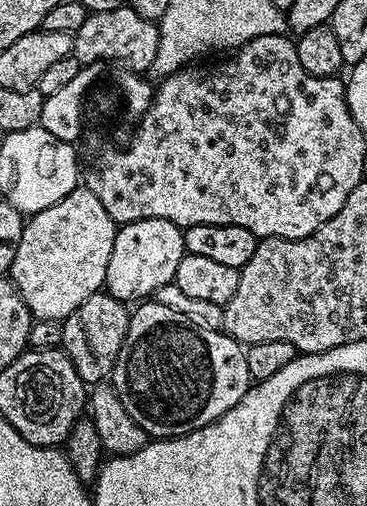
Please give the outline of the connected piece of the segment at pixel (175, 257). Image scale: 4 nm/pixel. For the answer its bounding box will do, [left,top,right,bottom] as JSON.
[106,220,184,304]

